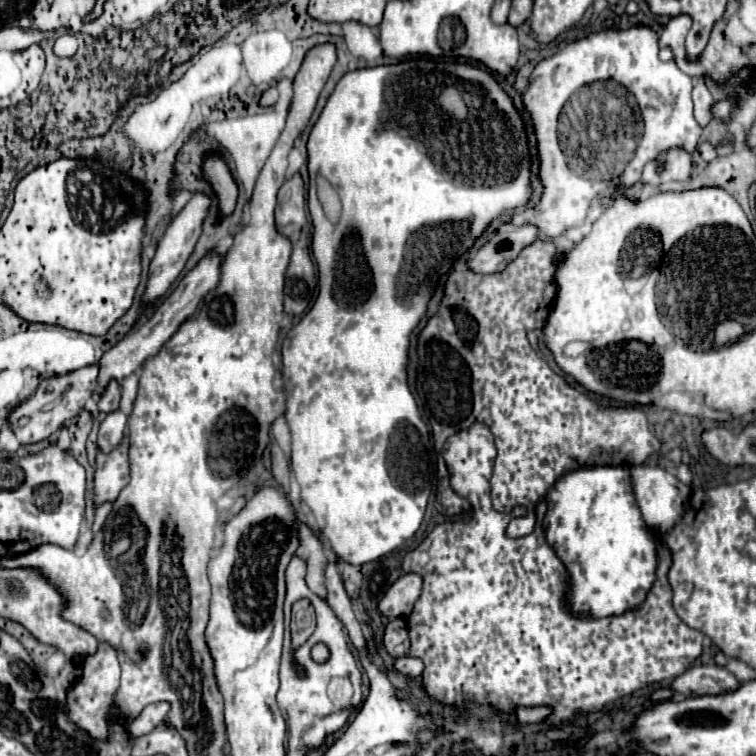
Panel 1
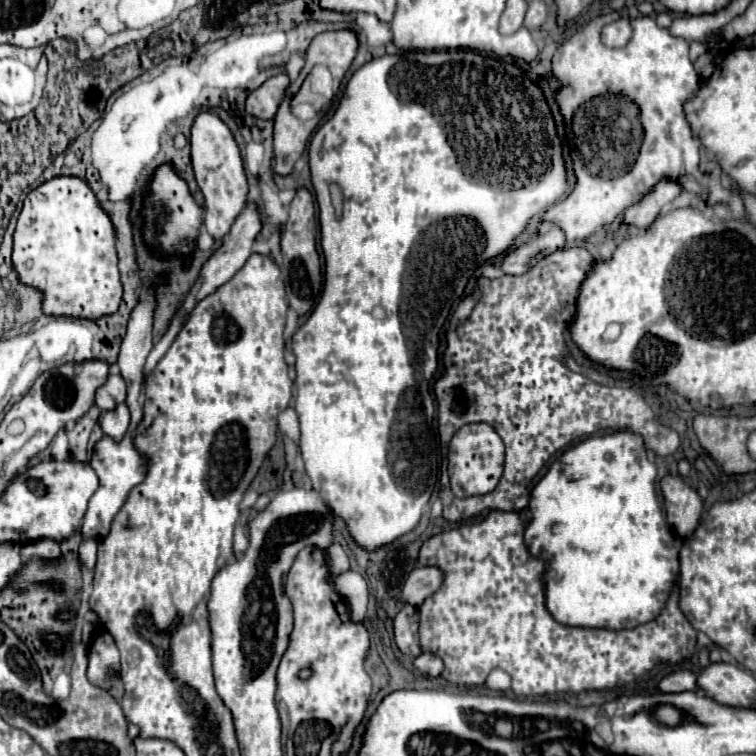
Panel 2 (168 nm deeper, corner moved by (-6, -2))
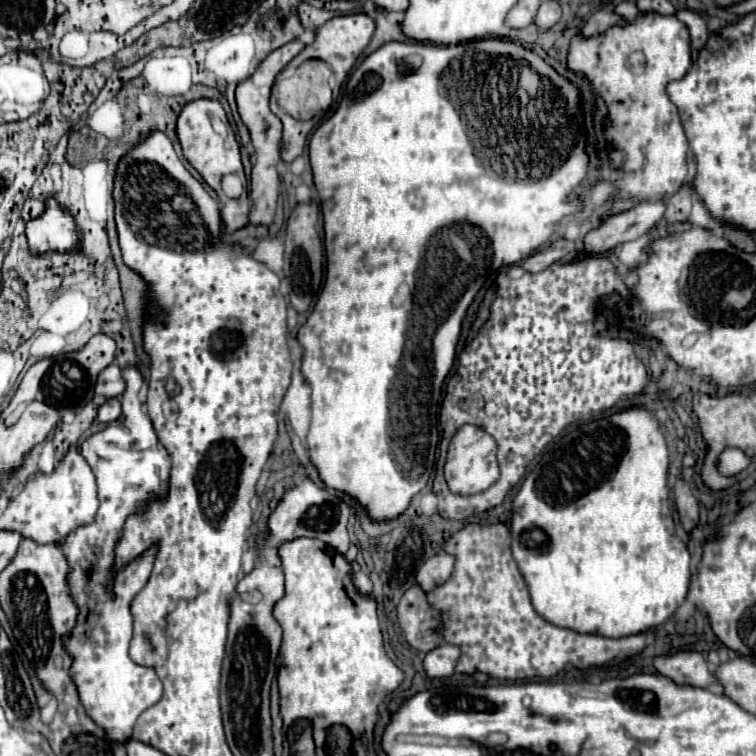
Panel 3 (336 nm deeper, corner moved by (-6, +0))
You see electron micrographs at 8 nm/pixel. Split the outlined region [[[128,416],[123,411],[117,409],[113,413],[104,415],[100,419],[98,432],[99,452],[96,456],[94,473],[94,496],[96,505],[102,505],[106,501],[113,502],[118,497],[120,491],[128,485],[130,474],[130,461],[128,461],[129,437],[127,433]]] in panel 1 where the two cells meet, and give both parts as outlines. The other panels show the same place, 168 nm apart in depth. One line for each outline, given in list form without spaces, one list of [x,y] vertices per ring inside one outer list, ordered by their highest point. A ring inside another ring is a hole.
[[[120,409],[104,415],[104,417],[100,419],[100,430],[97,436],[99,452],[111,453],[120,446],[123,437],[127,435],[128,419],[128,416]]]
[[[125,435],[114,452],[98,452],[93,482],[97,506],[106,501],[115,501],[120,491],[128,485],[131,477],[130,461],[128,461],[129,447],[129,437]]]

